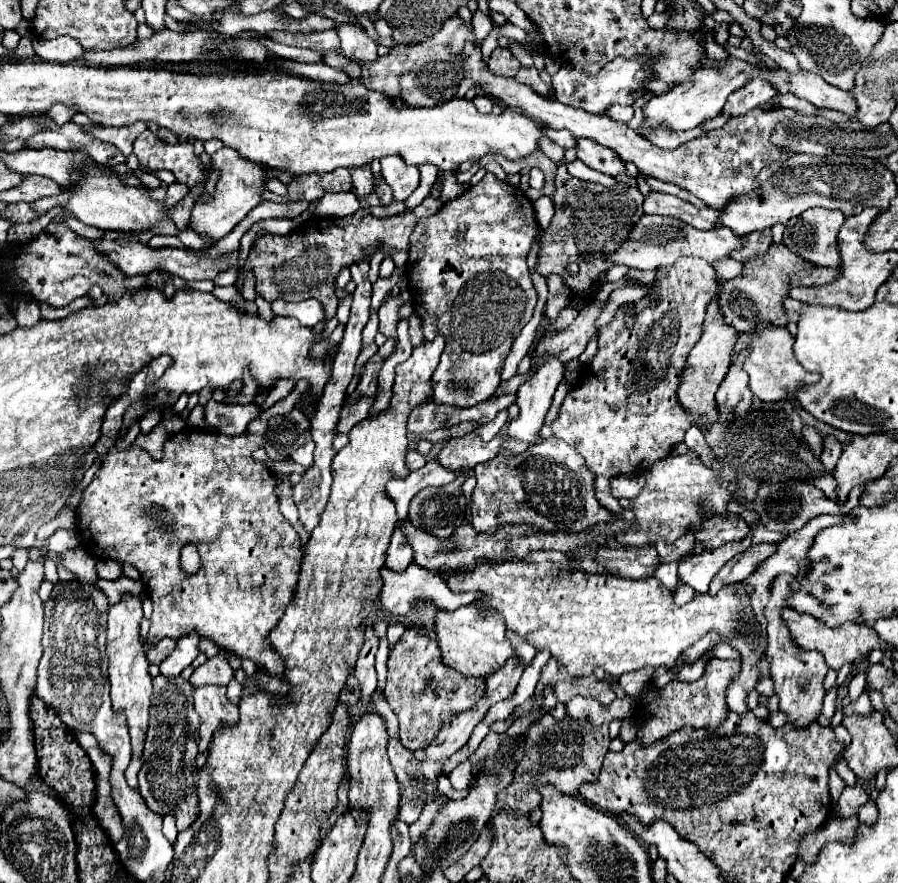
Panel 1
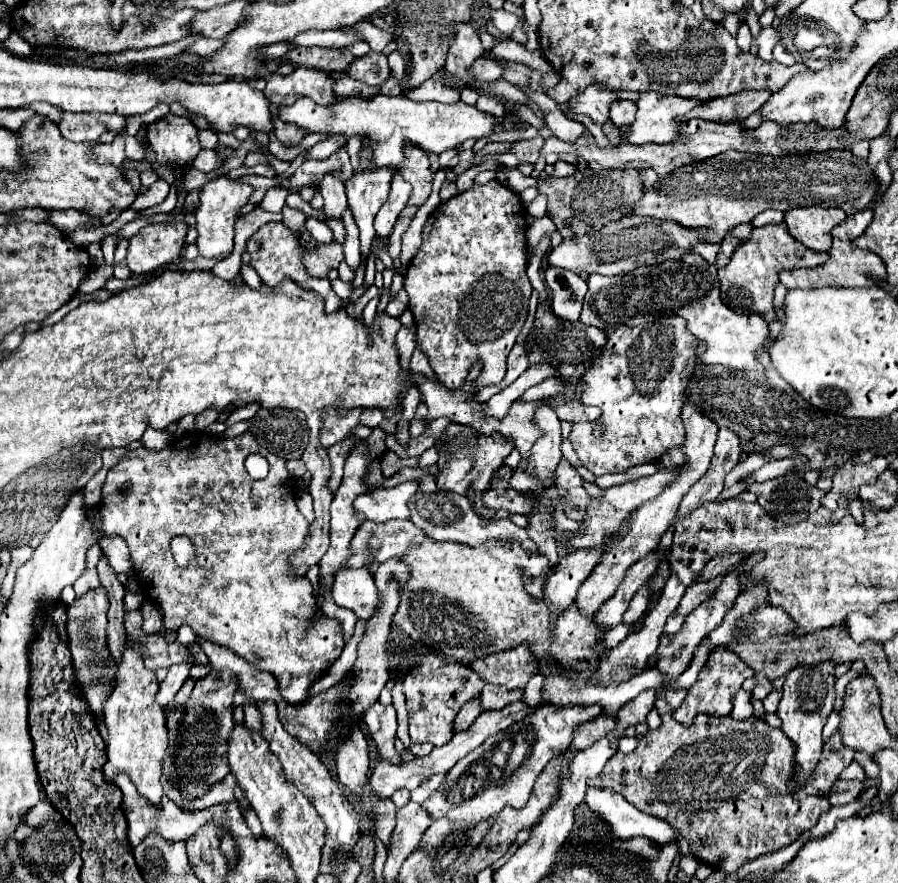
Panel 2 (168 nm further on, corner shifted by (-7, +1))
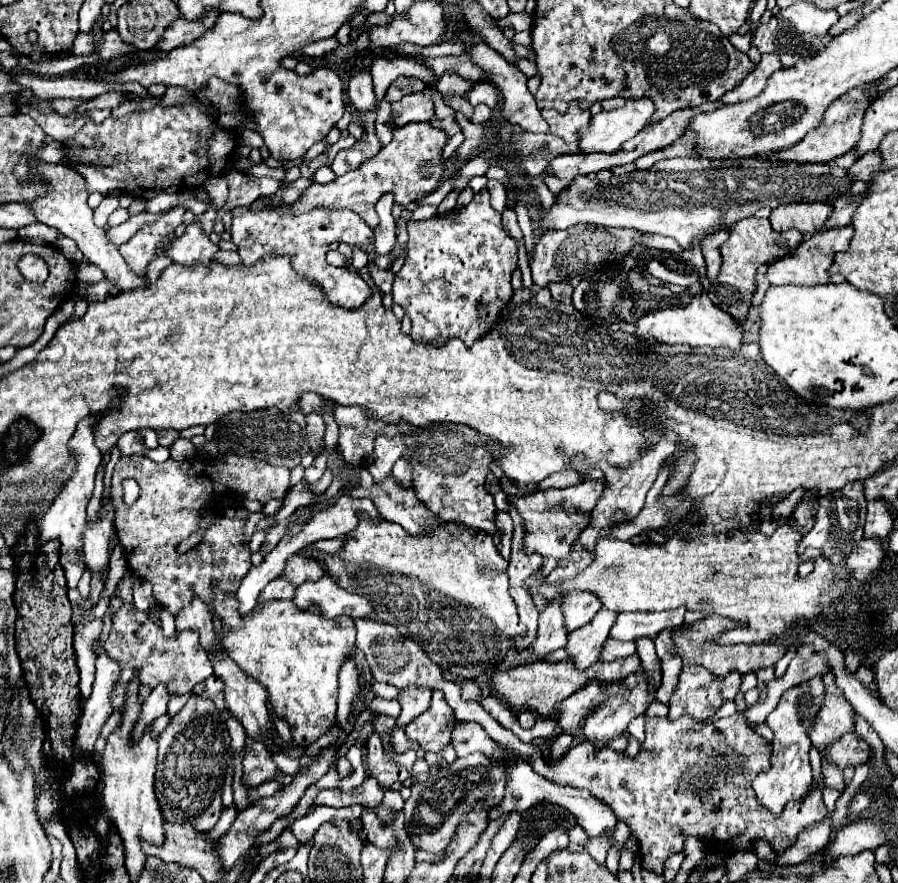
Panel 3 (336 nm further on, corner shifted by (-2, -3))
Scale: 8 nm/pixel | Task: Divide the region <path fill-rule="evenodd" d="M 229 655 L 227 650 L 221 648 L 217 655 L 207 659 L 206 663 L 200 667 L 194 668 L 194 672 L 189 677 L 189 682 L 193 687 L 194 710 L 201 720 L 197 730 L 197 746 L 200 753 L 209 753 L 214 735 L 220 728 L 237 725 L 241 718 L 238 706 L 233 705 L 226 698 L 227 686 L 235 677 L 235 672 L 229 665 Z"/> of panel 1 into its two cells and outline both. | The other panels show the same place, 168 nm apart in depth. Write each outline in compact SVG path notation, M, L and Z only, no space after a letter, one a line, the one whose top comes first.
M221 648L219 653L207 659L206 663L194 668L194 672L189 677L189 682L193 688L200 686L224 686L227 688L234 676L234 671L229 665L230 653Z
M224 686L193 688L194 710L201 720L197 730L200 753L209 753L214 735L220 728L232 727L240 721L238 706L226 698L226 692Z

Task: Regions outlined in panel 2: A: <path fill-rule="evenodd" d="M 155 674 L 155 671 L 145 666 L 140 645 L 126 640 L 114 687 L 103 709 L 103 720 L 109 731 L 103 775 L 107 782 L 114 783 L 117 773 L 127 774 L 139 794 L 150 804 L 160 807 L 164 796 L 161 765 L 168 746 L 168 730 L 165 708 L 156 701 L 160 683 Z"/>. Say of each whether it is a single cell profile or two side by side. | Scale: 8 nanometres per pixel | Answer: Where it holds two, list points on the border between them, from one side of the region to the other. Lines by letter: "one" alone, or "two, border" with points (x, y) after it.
A: one

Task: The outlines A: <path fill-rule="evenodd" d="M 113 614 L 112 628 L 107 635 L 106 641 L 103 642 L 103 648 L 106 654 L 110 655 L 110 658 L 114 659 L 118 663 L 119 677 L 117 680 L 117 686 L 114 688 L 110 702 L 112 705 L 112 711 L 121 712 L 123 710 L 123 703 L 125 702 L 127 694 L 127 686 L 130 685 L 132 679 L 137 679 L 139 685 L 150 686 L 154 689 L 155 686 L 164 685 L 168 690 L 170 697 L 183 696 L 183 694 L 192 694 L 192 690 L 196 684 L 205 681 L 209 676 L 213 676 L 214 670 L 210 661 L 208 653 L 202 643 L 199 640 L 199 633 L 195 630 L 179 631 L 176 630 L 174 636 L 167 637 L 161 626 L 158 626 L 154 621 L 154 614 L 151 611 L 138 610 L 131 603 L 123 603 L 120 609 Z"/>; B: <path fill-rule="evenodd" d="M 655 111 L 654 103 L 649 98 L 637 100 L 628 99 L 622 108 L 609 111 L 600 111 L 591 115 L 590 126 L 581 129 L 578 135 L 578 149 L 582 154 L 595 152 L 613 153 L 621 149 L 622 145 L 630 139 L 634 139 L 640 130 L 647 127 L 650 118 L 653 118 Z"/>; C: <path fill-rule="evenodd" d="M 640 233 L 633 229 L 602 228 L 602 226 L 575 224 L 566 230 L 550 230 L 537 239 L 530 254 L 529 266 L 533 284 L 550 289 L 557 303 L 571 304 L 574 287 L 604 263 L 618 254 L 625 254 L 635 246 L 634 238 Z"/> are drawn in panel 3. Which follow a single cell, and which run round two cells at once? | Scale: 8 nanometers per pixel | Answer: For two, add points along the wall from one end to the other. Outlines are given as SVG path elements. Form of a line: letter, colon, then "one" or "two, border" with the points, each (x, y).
A: one
B: one
C: two, border (547, 287), (554, 281), (562, 281), (573, 287)

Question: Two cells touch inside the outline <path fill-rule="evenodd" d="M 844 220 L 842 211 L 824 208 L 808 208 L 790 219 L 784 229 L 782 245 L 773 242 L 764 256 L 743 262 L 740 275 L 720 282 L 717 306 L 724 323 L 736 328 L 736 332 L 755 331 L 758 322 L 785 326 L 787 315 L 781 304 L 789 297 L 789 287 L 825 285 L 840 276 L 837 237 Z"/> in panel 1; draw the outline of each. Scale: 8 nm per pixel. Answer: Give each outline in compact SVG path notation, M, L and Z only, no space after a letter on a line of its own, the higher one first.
M808 208L795 218L790 219L784 229L784 245L791 249L801 259L817 265L817 267L840 267L840 252L838 250L838 231L846 217L842 211L824 208Z
M773 242L764 256L749 258L743 262L740 275L729 281L720 282L717 290L717 306L724 317L724 323L736 328L736 332L755 331L758 322L785 326L787 315L781 304L783 299L789 297L789 287L825 285L839 276L839 268L817 267L807 259L795 255L786 245Z

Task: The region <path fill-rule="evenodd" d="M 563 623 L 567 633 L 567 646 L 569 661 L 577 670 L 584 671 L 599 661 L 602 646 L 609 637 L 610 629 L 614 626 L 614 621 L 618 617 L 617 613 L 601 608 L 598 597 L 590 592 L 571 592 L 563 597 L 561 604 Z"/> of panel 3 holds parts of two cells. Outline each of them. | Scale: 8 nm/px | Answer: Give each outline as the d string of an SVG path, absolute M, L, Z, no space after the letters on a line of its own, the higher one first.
M574 591L563 597L561 612L566 633L588 624L598 610L601 610L601 602L596 595L590 592Z
M601 608L588 624L567 633L565 649L568 650L569 661L577 670L584 671L599 661L602 646L617 617L617 613Z

